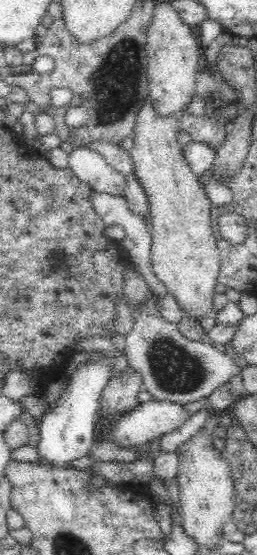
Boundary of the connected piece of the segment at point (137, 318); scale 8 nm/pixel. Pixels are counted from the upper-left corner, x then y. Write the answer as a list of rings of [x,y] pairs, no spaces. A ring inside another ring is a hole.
[[[152,293],[146,305],[136,313],[132,311],[133,329],[126,335],[123,350],[129,369],[140,374],[143,389],[150,393],[152,400],[190,403],[208,396],[230,377],[241,373],[231,354],[222,353],[216,345],[206,341],[190,340],[180,334],[178,326],[166,321],[155,309],[157,297]]]

